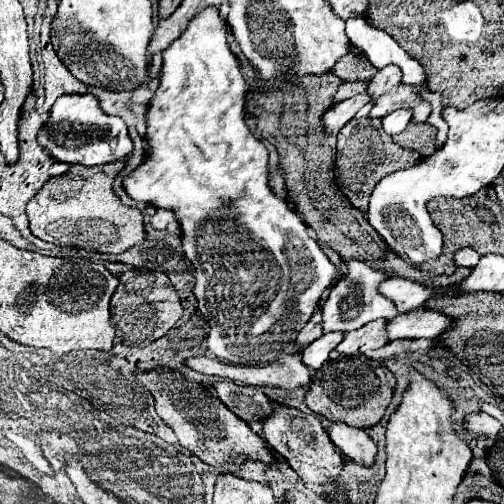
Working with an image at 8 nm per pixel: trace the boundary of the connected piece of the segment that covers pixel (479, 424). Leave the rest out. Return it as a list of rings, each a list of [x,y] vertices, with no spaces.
[[[473,412],[473,414],[467,414],[465,428],[467,428],[467,432],[471,432],[475,436],[481,436],[481,434],[495,436],[495,434],[499,434],[499,430],[503,426],[501,426],[501,422],[497,418],[489,416],[487,412],[477,412],[477,414]]]

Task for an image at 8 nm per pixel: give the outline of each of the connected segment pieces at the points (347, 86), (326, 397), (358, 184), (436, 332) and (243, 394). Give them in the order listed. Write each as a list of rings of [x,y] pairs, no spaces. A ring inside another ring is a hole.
[[[355,80],[355,82],[343,82],[339,86],[337,94],[335,94],[335,102],[341,102],[341,100],[347,100],[347,98],[359,94],[359,92],[365,92],[367,86],[369,86],[369,82],[359,82],[359,80]]]
[[[349,356],[329,360],[313,374],[305,402],[313,412],[331,422],[349,422],[355,428],[369,428],[383,418],[385,408],[393,396],[393,386],[395,376],[387,366],[367,356]]]
[[[353,118],[337,134],[337,158],[335,158],[335,182],[339,190],[349,198],[349,202],[361,212],[369,206],[371,186],[395,170],[415,166],[421,160],[419,152],[399,148],[389,134],[383,132],[379,118]]]
[[[423,310],[423,314],[401,314],[387,322],[389,340],[401,338],[439,338],[455,326],[455,320],[437,310]]]
[[[215,382],[213,384],[219,400],[223,400],[233,414],[237,414],[241,420],[261,422],[271,412],[271,400],[257,388],[247,384],[235,384],[235,382]]]

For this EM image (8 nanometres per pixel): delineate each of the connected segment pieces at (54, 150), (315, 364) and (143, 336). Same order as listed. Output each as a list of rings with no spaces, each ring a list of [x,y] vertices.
[[[65,94],[63,98],[57,98],[51,108],[49,122],[41,128],[37,140],[53,154],[55,160],[65,164],[109,164],[117,160],[127,160],[133,152],[133,142],[127,134],[125,122],[119,116],[103,114],[103,110],[99,110],[97,98],[91,98],[91,94]]]
[[[327,332],[321,338],[317,338],[315,342],[311,342],[309,346],[303,348],[303,362],[311,368],[317,370],[331,354],[333,348],[337,348],[337,344],[345,338],[343,332]]]
[[[129,270],[119,276],[119,288],[111,298],[111,322],[123,344],[149,344],[161,338],[183,316],[177,290],[165,272]]]

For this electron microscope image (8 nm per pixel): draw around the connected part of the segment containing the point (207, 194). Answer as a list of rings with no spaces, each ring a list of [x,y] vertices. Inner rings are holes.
[[[209,6],[203,8],[199,14],[195,14],[187,28],[181,32],[181,36],[177,40],[173,40],[169,44],[169,48],[163,52],[163,68],[161,68],[161,84],[159,90],[155,92],[151,104],[149,104],[149,114],[147,114],[147,138],[149,138],[149,148],[151,154],[145,158],[145,162],[129,176],[123,180],[125,192],[143,204],[153,204],[157,208],[171,208],[177,214],[177,220],[181,224],[181,238],[183,238],[183,250],[185,256],[193,262],[195,266],[195,296],[199,300],[199,312],[209,320],[209,350],[211,354],[215,354],[219,360],[229,362],[229,364],[267,364],[273,362],[277,352],[285,350],[287,344],[291,344],[299,330],[305,326],[305,322],[313,316],[315,306],[321,302],[323,292],[337,282],[339,278],[339,270],[329,264],[329,258],[323,254],[319,242],[309,234],[307,224],[299,218],[299,214],[295,214],[289,204],[283,198],[277,198],[269,184],[267,184],[267,150],[265,146],[249,132],[247,124],[245,124],[245,102],[247,102],[247,80],[241,72],[241,64],[237,60],[237,56],[231,52],[229,46],[229,28],[227,24],[221,20],[219,16],[219,8],[217,6]],[[259,336],[265,338],[267,348],[243,348],[237,350],[239,346],[251,344],[255,338]]]

